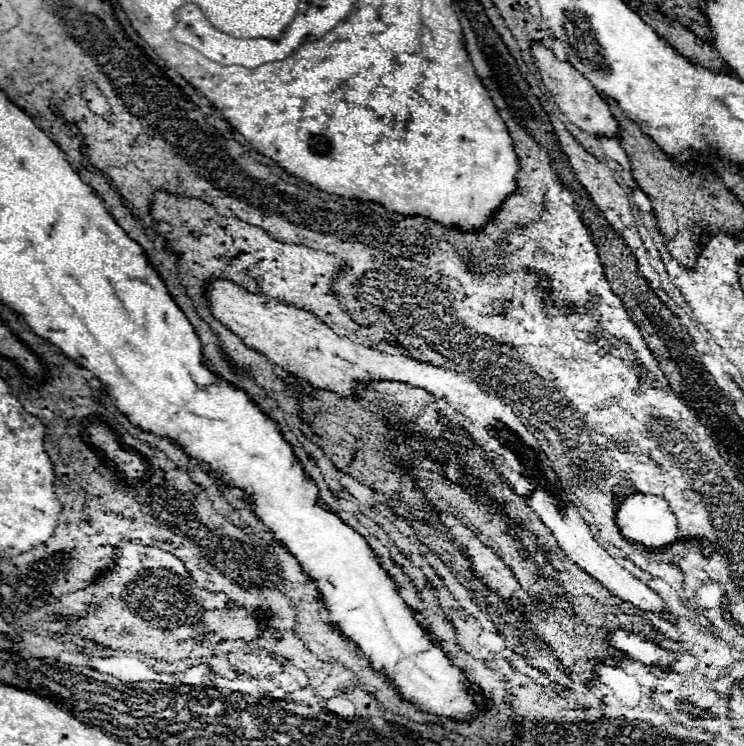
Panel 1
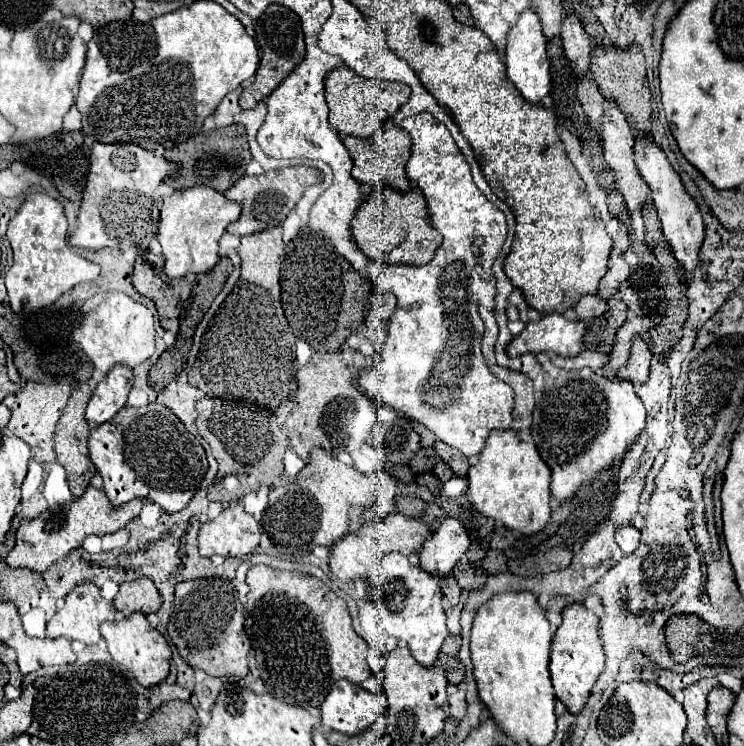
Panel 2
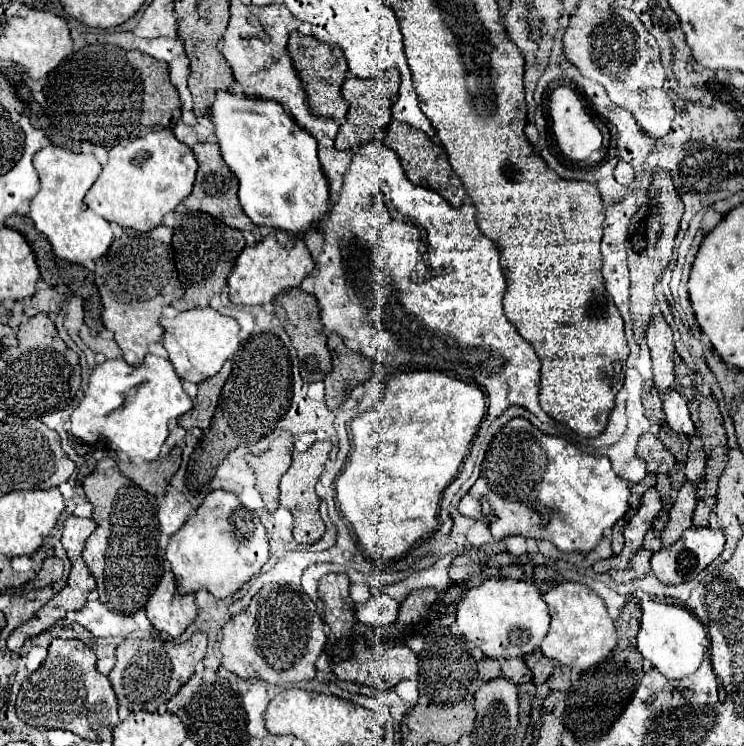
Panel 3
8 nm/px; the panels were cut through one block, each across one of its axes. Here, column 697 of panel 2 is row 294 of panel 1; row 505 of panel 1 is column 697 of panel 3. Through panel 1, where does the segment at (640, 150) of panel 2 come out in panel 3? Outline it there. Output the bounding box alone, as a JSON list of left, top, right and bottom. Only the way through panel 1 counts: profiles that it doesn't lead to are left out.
[650,526,724,584]

